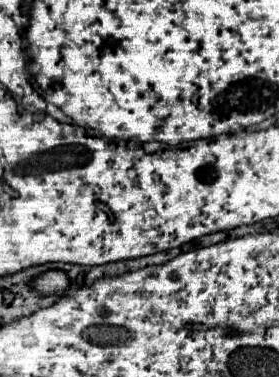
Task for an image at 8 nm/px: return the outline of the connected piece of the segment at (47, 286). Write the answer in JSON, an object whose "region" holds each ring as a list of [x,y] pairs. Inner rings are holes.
{"region":[[[47,271],[41,277],[33,279],[33,287],[41,291],[41,295],[51,295],[51,293],[63,293],[69,287],[69,279],[63,271]]]}

